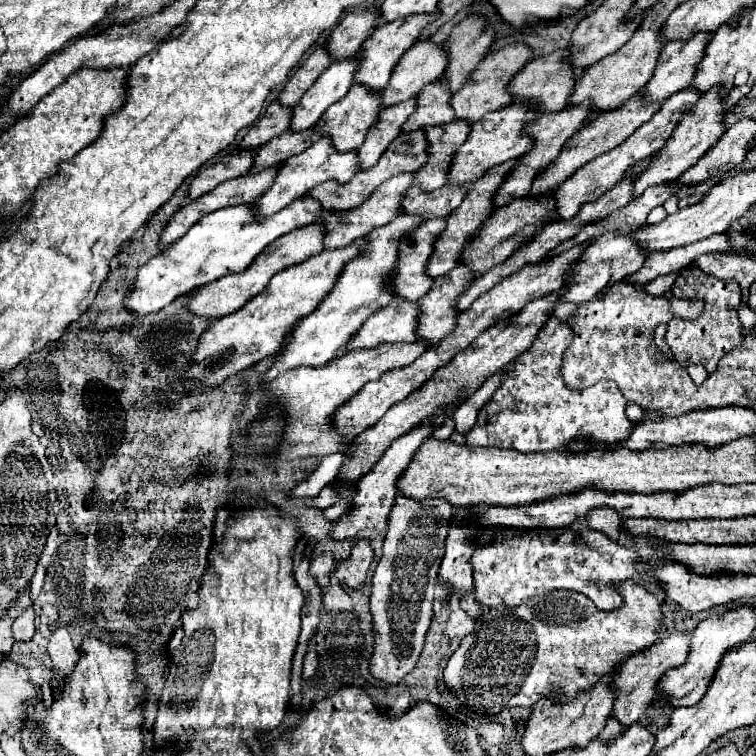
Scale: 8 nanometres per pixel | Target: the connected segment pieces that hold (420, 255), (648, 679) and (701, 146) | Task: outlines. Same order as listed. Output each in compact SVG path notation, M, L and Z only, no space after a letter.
M431 218L417 226L417 230L409 230L409 234L401 238L397 278L393 278L393 290L397 290L397 298L417 302L417 298L429 292L433 278L425 276L425 266L433 252L435 236L445 228L445 224L447 218Z
M671 632L663 642L647 648L645 652L629 656L621 664L621 668L617 668L617 672L613 674L613 686L617 690L617 702L613 704L613 718L623 726L623 730L627 730L631 724L635 724L643 718L649 704L657 696L657 680L669 668L681 666L685 662L685 658L689 654L689 642L691 642L691 634Z
M709 90L707 94L703 94L699 98L699 102L687 110L681 120L677 122L677 128L673 130L673 134L667 138L665 146L661 148L661 152L655 152L649 166L635 176L633 182L633 198L639 198L643 194L643 190L647 186L657 186L661 182L673 182L679 178L679 174L683 174L689 166L693 166L711 146L715 146L715 142L719 140L719 136L723 134L723 108L721 108L721 96L719 90Z

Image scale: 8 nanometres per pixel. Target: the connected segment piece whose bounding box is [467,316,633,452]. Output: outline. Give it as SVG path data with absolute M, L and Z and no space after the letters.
M551 316L539 330L531 348L507 364L501 384L491 400L479 410L475 424L467 432L469 446L515 448L517 452L563 450L573 438L591 436L593 442L615 446L631 434L631 422L625 416L625 398L611 380L601 380L585 390L569 390L561 382L561 360L573 340L573 330Z

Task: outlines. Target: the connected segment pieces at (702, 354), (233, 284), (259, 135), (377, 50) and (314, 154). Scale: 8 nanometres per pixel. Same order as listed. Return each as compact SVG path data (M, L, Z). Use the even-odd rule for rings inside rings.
M687 268L681 272L681 278L677 278L673 286L673 294L677 298L701 298L705 302L705 310L701 316L693 322L683 320L671 320L667 324L665 342L673 352L673 358L681 366L701 364L711 374L717 368L717 362L735 346L743 342L741 336L741 322L737 318L737 308L741 304L741 288L739 284L725 284L725 280L719 280L715 276L709 276L701 270Z
M309 224L301 230L293 230L293 234L285 234L281 238L277 238L277 242L269 244L269 250L265 250L265 254L261 254L261 258L257 258L257 262L253 262L245 272L229 274L217 282L211 282L209 286L203 286L201 290L195 290L193 296L187 300L187 310L191 310L191 314L203 316L207 320L223 318L227 314L237 312L241 306L245 306L245 302L249 302L253 296L257 296L277 272L285 270L287 266L299 264L299 262L307 260L309 256L321 254L321 250L323 250L323 230L321 228L323 228L321 224Z
M279 102L269 104L269 108L261 116L261 120L257 120L251 126L251 130L245 134L245 138L241 140L241 144L237 148L255 150L255 148L263 146L271 138L281 136L289 128L289 120L291 120L291 108L285 108Z
M419 14L419 16L409 16L403 22L397 20L397 22L391 22L391 24L383 24L381 28L375 28L375 32L365 40L365 46L357 54L359 56L359 70L357 70L353 82L359 84L359 86L365 86L369 92L383 90L389 82L391 70L397 64L397 60L403 56L405 50L409 50L417 42L419 32L427 24L431 24L433 20L435 20L435 14Z
M321 138L319 142L315 142L309 150L291 156L289 160L285 160L285 166L281 166L281 170L277 170L277 178L273 180L273 186L269 186L269 190L265 190L265 194L255 202L255 210L257 216L267 216L267 214L275 214L281 208L289 206L293 200L305 196L313 186L327 182L327 180L335 180L335 182L349 182L353 178L353 174L357 174L359 170L359 158L355 152L347 152L347 154L339 154L329 138Z

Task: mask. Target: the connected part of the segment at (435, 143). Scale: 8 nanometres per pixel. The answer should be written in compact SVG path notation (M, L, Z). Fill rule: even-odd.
M449 122L443 126L425 128L425 136L429 138L429 162L417 170L417 186L421 190L437 190L447 184L449 164L453 160L455 150L469 136L467 122Z

